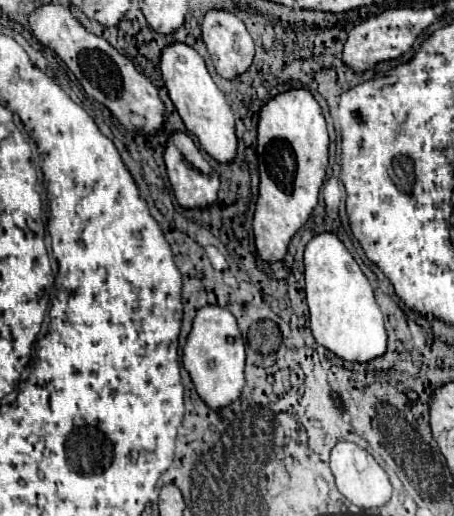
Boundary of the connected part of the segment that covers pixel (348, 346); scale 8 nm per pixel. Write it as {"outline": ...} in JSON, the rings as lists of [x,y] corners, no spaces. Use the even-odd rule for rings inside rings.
{"outline":[[[319,233],[305,247],[305,293],[311,331],[319,345],[347,361],[367,363],[387,349],[387,333],[373,289],[353,255],[335,233]]]}

